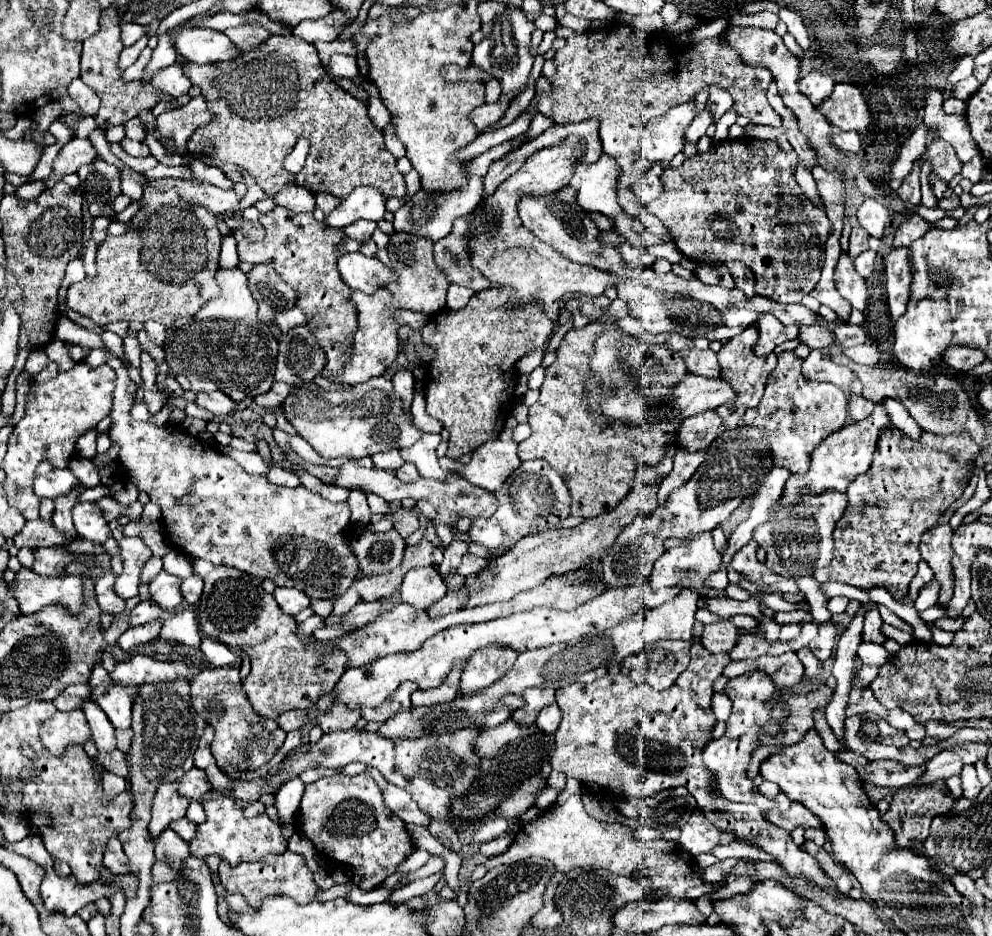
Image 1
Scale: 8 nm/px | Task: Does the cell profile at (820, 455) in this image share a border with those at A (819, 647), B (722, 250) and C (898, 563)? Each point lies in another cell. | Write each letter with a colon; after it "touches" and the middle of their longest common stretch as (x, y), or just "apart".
A: apart
B: apart
C: touches (871, 458)

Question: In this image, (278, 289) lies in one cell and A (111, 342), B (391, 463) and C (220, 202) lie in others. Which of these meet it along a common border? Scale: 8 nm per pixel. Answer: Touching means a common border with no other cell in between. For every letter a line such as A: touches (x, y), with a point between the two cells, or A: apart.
A: apart
B: apart
C: apart

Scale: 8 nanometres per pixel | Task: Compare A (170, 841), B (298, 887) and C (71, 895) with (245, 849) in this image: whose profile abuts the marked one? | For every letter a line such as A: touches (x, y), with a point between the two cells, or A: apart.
A: touches (189, 848)
B: touches (252, 861)
C: apart

